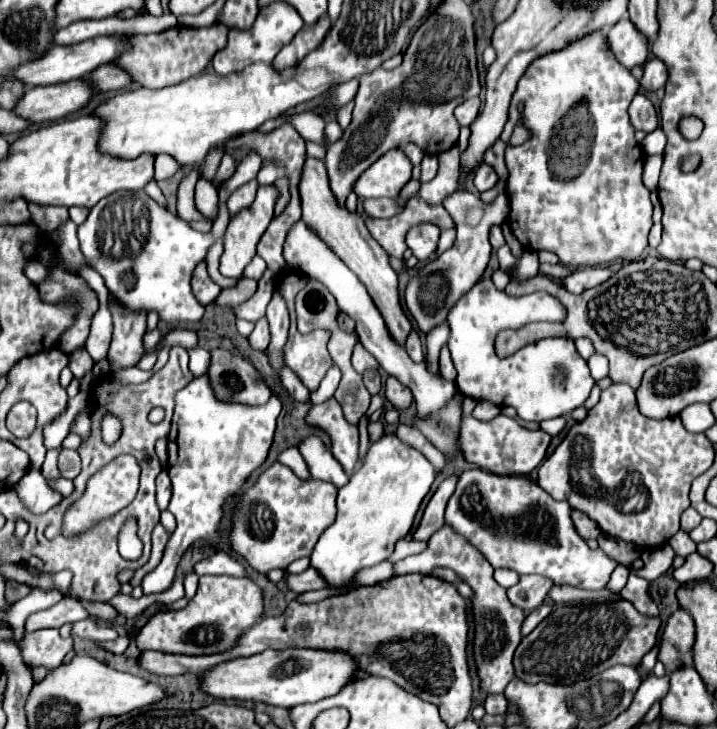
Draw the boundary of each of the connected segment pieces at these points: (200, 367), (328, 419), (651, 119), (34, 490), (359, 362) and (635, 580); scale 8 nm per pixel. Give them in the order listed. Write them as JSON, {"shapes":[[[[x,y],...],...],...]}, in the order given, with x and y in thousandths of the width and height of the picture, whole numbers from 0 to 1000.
{"shapes":[[[[280,475],[264,480],[264,488],[266,488],[266,497],[264,497],[264,505],[272,516],[280,516],[291,508],[291,497],[294,497],[294,486],[289,480],[283,480]]],[[[459,546],[450,554],[434,554],[428,565],[428,582],[439,584],[459,595],[462,601],[462,623],[478,639],[478,645],[490,653],[501,636],[501,590],[498,582],[487,582],[478,571],[476,557],[467,546]]],[[[888,129],[877,145],[877,159],[880,159],[880,170],[886,178],[897,178],[897,181],[911,181],[919,173],[919,159],[914,145],[897,132]]],[[[40,645],[38,653],[21,669],[24,669],[24,680],[29,680],[26,686],[46,705],[63,705],[68,697],[82,691],[82,686],[88,683],[77,672],[66,669],[57,645]]],[[[503,469],[495,472],[495,480],[492,480],[492,505],[506,513],[512,505],[529,505],[529,497],[506,477]]],[[[880,787],[874,804],[866,809],[866,820],[877,823],[894,842],[900,842],[900,845],[916,845],[919,837],[916,837],[914,826],[908,823],[902,807],[905,807],[902,796],[897,796],[888,787]]]]}

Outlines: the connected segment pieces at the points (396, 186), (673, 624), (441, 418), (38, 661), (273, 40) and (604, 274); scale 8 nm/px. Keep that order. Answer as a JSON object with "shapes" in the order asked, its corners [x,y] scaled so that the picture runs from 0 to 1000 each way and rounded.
{"shapes":[[[[559,203],[534,211],[517,225],[492,252],[501,274],[509,272],[551,272],[556,261],[573,247],[573,222]]],[[[947,834],[933,848],[919,875],[916,903],[930,919],[947,911],[964,911],[964,889],[969,881],[969,856],[958,837]]],[[[637,538],[612,565],[587,573],[579,568],[576,584],[587,590],[587,595],[626,631],[640,623],[640,587],[643,587],[643,538]]],[[[63,861],[38,867],[26,889],[32,894],[35,911],[79,916],[88,908],[88,900],[102,890],[102,878],[99,874],[88,877],[81,863]]],[[[381,3],[375,8],[367,8],[361,14],[361,22],[356,33],[347,41],[333,41],[333,38],[319,38],[318,58],[308,71],[300,74],[297,80],[297,93],[303,102],[317,104],[325,99],[336,99],[339,93],[350,91],[353,85],[381,85],[386,71],[409,55],[409,49],[423,38],[423,25],[417,16],[400,5],[400,3]]],[[[833,365],[830,368],[808,368],[799,376],[794,376],[785,390],[788,390],[788,395],[794,401],[805,403],[805,401],[813,401],[819,395],[827,395],[833,390],[841,390],[844,384],[852,381],[852,376],[855,373],[849,368],[833,368]]]]}

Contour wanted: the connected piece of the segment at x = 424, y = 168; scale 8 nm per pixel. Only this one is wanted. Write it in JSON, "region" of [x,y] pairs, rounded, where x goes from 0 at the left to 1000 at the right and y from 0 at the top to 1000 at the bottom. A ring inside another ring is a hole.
{"region":[[[593,211],[590,222],[587,222],[587,250],[604,247],[607,239],[609,239],[609,214]]]}

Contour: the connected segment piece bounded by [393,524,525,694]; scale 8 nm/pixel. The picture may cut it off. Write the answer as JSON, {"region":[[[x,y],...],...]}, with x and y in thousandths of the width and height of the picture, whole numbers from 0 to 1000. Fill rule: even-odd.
{"region":[[[618,719],[598,741],[596,741],[596,754],[568,763],[556,768],[548,776],[551,790],[562,787],[598,787],[604,779],[618,776],[629,779],[649,801],[657,804],[660,820],[657,820],[657,842],[662,853],[662,867],[660,867],[660,905],[665,914],[665,927],[671,947],[676,952],[699,952],[702,944],[718,930],[715,919],[715,894],[727,881],[727,859],[732,850],[732,842],[727,834],[718,834],[710,829],[704,818],[704,807],[696,804],[688,793],[688,776],[676,768],[676,763],[643,733],[637,733],[626,719]]]}

